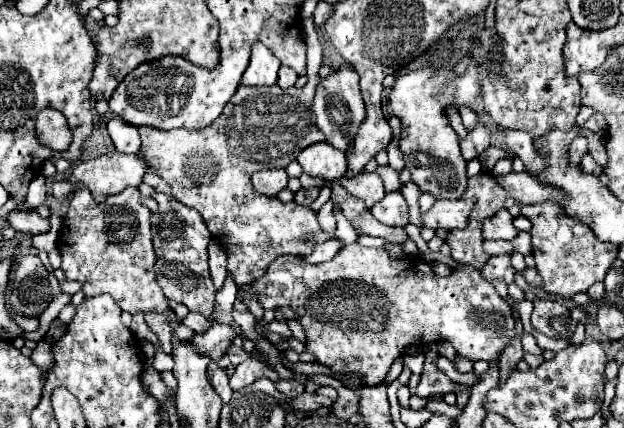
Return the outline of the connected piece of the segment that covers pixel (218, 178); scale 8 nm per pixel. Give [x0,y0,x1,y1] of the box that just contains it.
[137,20,335,286]

